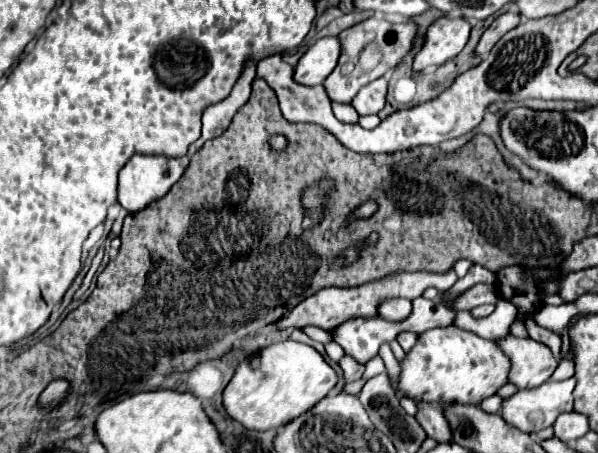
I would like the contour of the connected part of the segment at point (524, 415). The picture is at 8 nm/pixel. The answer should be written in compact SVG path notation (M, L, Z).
M570 377L566 381L548 381L536 389L520 389L516 395L508 397L504 401L502 407L502 417L512 423L516 429L524 431L524 433L532 433L532 431L542 431L546 427L550 427L556 417L564 411L574 411L574 397L572 391L576 387L576 377Z

